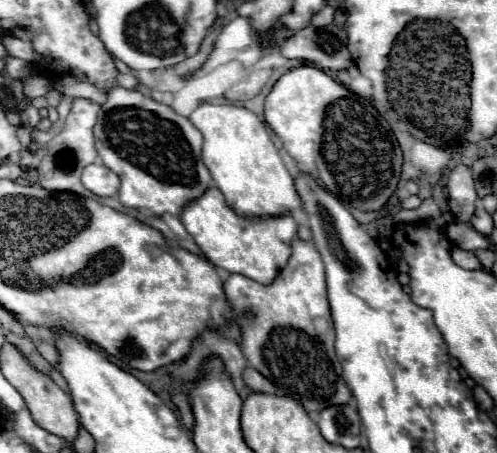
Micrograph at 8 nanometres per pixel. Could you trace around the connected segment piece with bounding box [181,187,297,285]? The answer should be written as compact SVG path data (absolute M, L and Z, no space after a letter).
M209 189L201 199L185 205L181 223L187 233L195 239L201 253L215 265L229 273L245 275L261 285L273 283L279 271L287 265L291 255L291 241L297 235L297 223L293 217L265 217L265 219L243 219L231 211L219 189Z

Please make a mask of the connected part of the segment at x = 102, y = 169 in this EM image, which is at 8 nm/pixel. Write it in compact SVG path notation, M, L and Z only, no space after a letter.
M89 165L81 175L83 185L97 197L113 197L119 191L119 179L105 165Z

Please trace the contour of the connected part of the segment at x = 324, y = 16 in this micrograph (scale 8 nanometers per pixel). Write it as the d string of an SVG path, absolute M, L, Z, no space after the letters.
M329 6L329 9L324 9L314 15L310 24L315 28L321 28L329 25L329 23L333 22L335 11L336 9L334 7Z

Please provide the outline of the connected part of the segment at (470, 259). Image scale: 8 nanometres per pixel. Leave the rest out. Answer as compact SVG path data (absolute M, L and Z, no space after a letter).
M453 247L451 259L453 259L459 267L463 267L463 269L479 269L479 267L481 267L479 259L477 259L471 251L465 251L465 249L459 249L459 247Z

